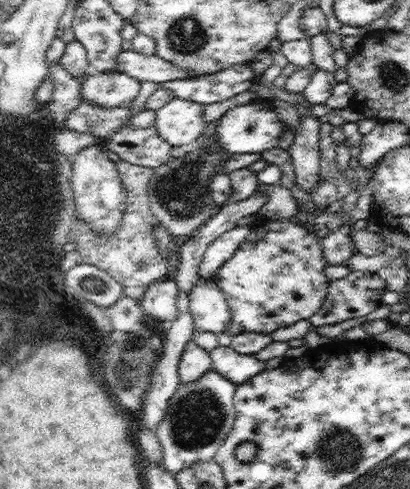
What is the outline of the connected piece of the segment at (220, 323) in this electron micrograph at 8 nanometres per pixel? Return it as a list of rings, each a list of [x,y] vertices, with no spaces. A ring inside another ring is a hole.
[[[199,280],[193,288],[191,288],[191,294],[189,294],[189,312],[191,312],[191,318],[193,318],[193,330],[201,330],[203,334],[221,334],[221,332],[227,332],[229,326],[231,326],[231,312],[229,312],[229,306],[223,298],[223,292],[221,288],[215,284],[215,280]]]

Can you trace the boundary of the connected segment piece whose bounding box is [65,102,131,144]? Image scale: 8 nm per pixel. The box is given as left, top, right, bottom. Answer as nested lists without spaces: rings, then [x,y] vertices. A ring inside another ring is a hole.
[[[81,102],[71,116],[65,116],[65,126],[73,132],[79,132],[79,134],[91,132],[95,136],[97,144],[105,144],[107,132],[121,128],[129,118],[131,118],[131,110],[125,106],[105,110],[101,106]]]

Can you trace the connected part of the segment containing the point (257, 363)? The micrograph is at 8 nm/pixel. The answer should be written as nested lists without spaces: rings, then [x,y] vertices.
[[[215,346],[213,350],[209,350],[209,358],[211,370],[219,372],[223,378],[235,382],[237,386],[263,372],[261,360],[249,354],[239,354],[229,346]]]

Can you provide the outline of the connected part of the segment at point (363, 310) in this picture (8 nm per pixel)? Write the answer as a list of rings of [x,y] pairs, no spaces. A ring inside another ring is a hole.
[[[349,272],[345,278],[329,282],[323,306],[309,318],[309,322],[319,328],[365,316],[381,306],[385,292],[385,280],[377,274]]]

